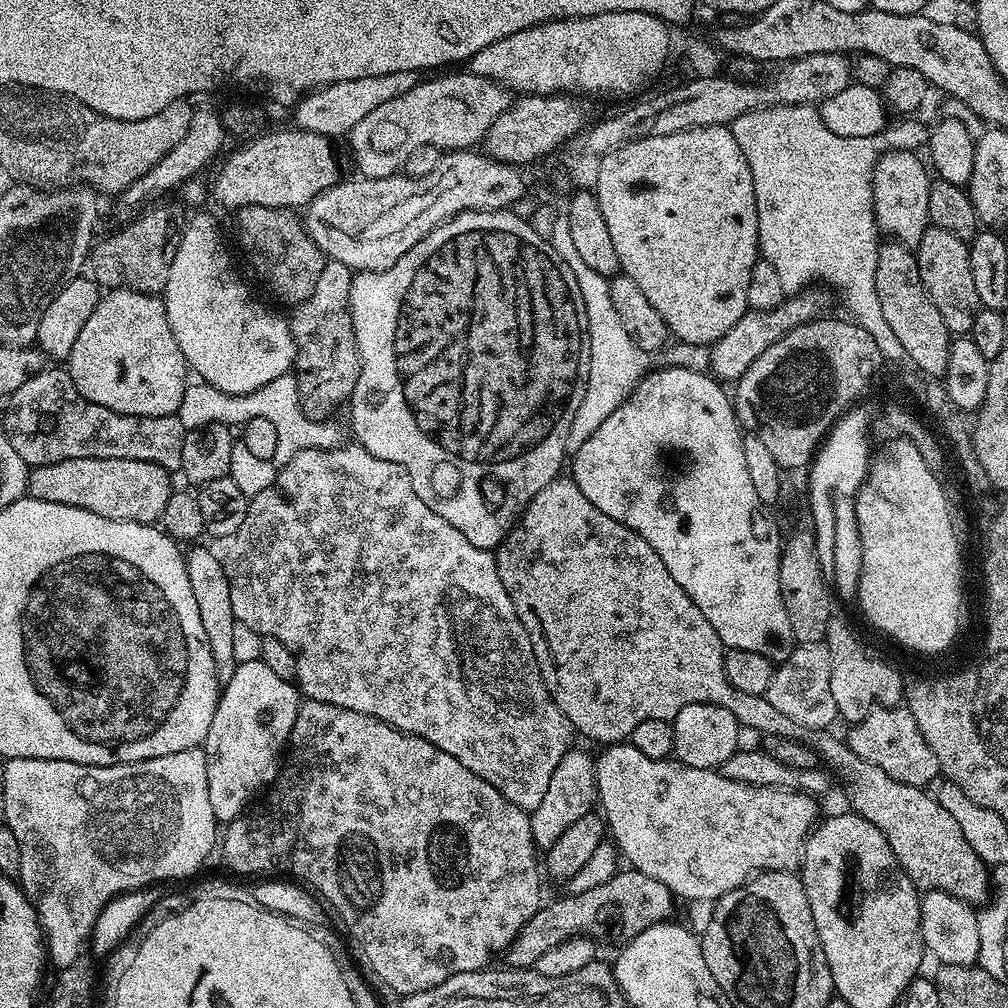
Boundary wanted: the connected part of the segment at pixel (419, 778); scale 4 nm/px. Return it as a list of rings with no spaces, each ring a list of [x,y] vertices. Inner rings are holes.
[[[305,699],[300,705],[298,716],[294,718],[294,728],[292,730],[292,738],[290,747],[286,752],[286,759],[283,761],[282,767],[275,780],[272,781],[267,789],[266,795],[259,802],[253,803],[251,807],[245,811],[243,816],[236,820],[227,821],[225,830],[222,832],[222,847],[224,851],[224,861],[226,868],[232,872],[237,872],[240,876],[256,876],[254,878],[263,877],[263,872],[272,872],[268,874],[276,874],[280,872],[293,872],[297,881],[303,882],[317,897],[322,898],[323,903],[327,905],[333,913],[334,911],[340,915],[342,923],[348,927],[348,932],[354,939],[360,943],[360,948],[364,951],[366,959],[372,963],[372,972],[389,988],[392,992],[397,992],[397,997],[413,996],[422,990],[430,990],[434,986],[438,986],[442,982],[446,982],[450,978],[454,978],[454,974],[462,974],[463,972],[478,972],[489,967],[488,964],[496,955],[507,953],[508,947],[514,942],[514,938],[522,930],[522,926],[526,926],[526,922],[530,922],[530,918],[534,918],[534,914],[539,910],[542,897],[540,897],[540,872],[542,876],[542,868],[536,865],[536,855],[538,849],[534,842],[534,834],[532,833],[532,817],[527,812],[523,812],[518,806],[514,806],[514,802],[510,802],[498,790],[494,790],[494,786],[490,786],[490,782],[486,782],[482,778],[478,778],[478,774],[474,774],[474,770],[466,770],[466,766],[462,766],[462,762],[458,762],[458,758],[454,758],[450,754],[446,754],[446,750],[438,750],[438,746],[434,746],[430,742],[426,742],[421,736],[411,736],[409,732],[400,732],[394,726],[390,726],[386,722],[382,722],[378,718],[374,718],[370,714],[362,714],[358,710],[346,710],[342,706],[334,706],[330,702],[318,702],[317,700]]]

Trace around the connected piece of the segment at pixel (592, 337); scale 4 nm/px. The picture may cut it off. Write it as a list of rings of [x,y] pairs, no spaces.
[[[575,254],[567,257],[570,270],[578,282],[578,290],[582,290],[582,302],[586,306],[586,322],[588,323],[588,349],[590,358],[588,359],[588,381],[586,382],[586,394],[582,398],[578,411],[574,414],[574,422],[570,422],[570,434],[568,435],[568,448],[575,450],[622,406],[622,402],[628,399],[628,396],[640,381],[653,371],[654,360],[653,353],[642,350],[626,334],[626,326],[618,318],[618,310],[614,310],[614,302],[610,302],[609,277],[598,274],[582,258]]]

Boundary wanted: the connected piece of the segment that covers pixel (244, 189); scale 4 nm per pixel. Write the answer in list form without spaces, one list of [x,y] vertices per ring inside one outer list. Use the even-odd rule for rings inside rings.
[[[272,132],[269,136],[260,136],[249,142],[245,148],[223,157],[224,165],[216,172],[212,184],[210,180],[210,196],[224,208],[239,210],[246,206],[270,206],[271,208],[303,209],[319,192],[341,179],[340,168],[336,165],[336,156],[332,153],[333,141],[322,134],[313,132]]]

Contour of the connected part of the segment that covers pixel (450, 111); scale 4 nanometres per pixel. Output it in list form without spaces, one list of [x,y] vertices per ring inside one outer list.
[[[448,70],[443,74],[432,74],[429,75],[432,76],[429,80],[421,79],[410,90],[406,90],[406,94],[398,94],[398,98],[390,98],[390,102],[386,102],[382,106],[377,106],[371,114],[366,114],[366,118],[362,118],[362,122],[358,122],[358,126],[352,128],[352,131],[349,132],[346,137],[346,143],[348,143],[349,150],[352,151],[352,160],[356,163],[356,168],[360,171],[357,173],[359,173],[361,177],[386,178],[387,176],[397,175],[397,173],[403,169],[406,160],[410,158],[410,154],[413,154],[414,150],[417,150],[419,147],[436,147],[441,150],[472,150],[487,137],[488,132],[494,126],[494,122],[498,122],[500,115],[514,103],[513,93],[490,78],[475,76],[470,70],[464,70],[464,72],[456,71],[460,70]]]

